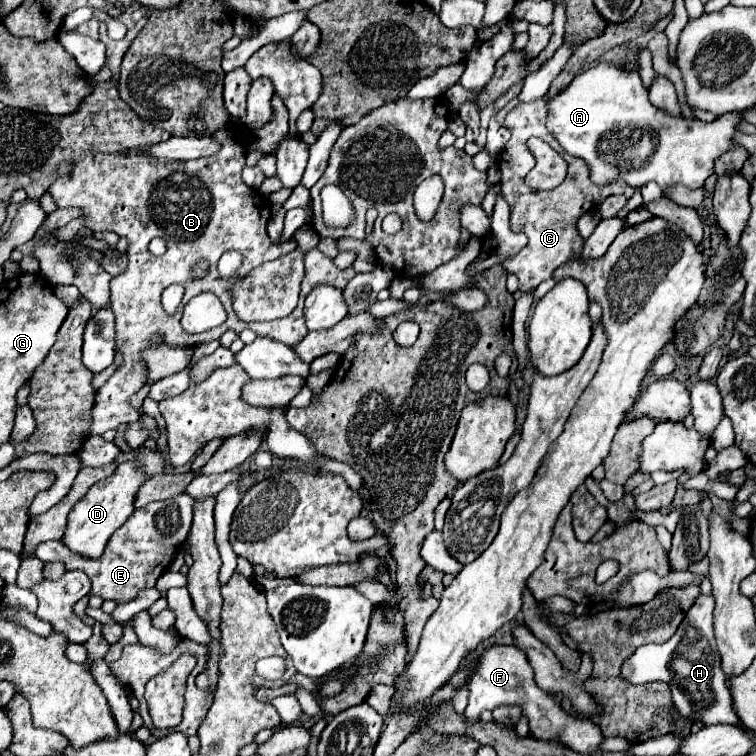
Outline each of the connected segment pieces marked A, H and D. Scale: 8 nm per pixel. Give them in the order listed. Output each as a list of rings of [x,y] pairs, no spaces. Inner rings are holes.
[[[600,62],[594,68],[578,74],[554,100],[548,100],[546,126],[568,154],[586,162],[590,168],[590,180],[594,184],[604,186],[622,180],[632,188],[642,188],[648,182],[656,182],[662,190],[678,184],[696,190],[702,188],[710,174],[714,174],[716,158],[736,146],[734,134],[738,132],[740,120],[744,120],[744,112],[728,112],[718,116],[714,122],[670,116],[650,102],[648,88],[636,70],[624,70],[616,64]],[[634,128],[652,138],[654,152],[638,166],[618,166],[616,154],[606,154],[606,146],[612,142],[604,144],[602,140],[620,130],[626,130],[624,136],[632,136]]]
[[[704,594],[698,596],[698,600],[690,608],[690,612],[686,614],[686,620],[682,620],[682,624],[678,626],[678,632],[668,642],[640,646],[622,664],[622,678],[628,684],[633,685],[646,684],[646,682],[654,682],[654,680],[666,682],[672,690],[672,702],[674,702],[676,710],[680,712],[682,718],[692,720],[692,724],[694,722],[702,722],[704,726],[710,726],[710,724],[740,724],[740,718],[736,716],[736,712],[732,708],[732,696],[730,696],[730,690],[726,688],[726,674],[722,672],[722,664],[720,664],[716,640],[714,640],[714,598],[712,596],[704,596]],[[688,628],[694,628],[702,636],[702,642],[690,640],[688,638]]]
[[[134,458],[134,460],[128,460],[128,462],[122,462],[118,464],[116,472],[106,478],[106,480],[100,480],[96,482],[90,492],[74,506],[74,510],[70,512],[68,516],[68,530],[64,534],[64,544],[76,552],[76,554],[82,554],[82,556],[88,556],[88,558],[98,558],[100,552],[106,548],[110,536],[132,516],[132,512],[136,510],[134,508],[134,498],[140,490],[140,486],[148,480],[150,476],[144,472],[144,468],[140,466],[140,460]]]

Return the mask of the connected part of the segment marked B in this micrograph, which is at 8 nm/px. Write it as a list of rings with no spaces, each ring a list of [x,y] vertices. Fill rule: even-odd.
[[[220,128],[212,134],[214,140],[220,142],[220,150],[212,156],[206,158],[196,158],[196,160],[182,160],[182,162],[166,162],[166,160],[138,160],[138,156],[126,158],[118,154],[102,154],[96,152],[94,156],[82,156],[82,160],[76,160],[74,168],[62,176],[62,180],[56,180],[48,192],[54,198],[54,204],[58,208],[68,208],[68,206],[78,206],[84,210],[86,214],[86,226],[92,232],[100,232],[100,230],[112,230],[118,236],[126,236],[128,238],[128,270],[116,278],[112,278],[110,288],[110,306],[114,310],[116,316],[116,338],[118,338],[118,350],[124,354],[124,364],[122,368],[116,370],[116,374],[98,390],[96,396],[96,404],[94,404],[94,412],[92,412],[92,434],[104,434],[106,430],[114,430],[120,424],[128,424],[128,422],[136,422],[140,418],[138,410],[130,404],[130,396],[136,394],[146,378],[148,378],[148,366],[144,360],[144,350],[150,346],[170,346],[170,348],[192,348],[210,340],[218,340],[226,330],[234,330],[236,334],[240,334],[244,328],[252,328],[258,336],[266,336],[266,338],[274,338],[286,346],[296,346],[298,342],[304,340],[304,336],[308,334],[308,328],[304,324],[304,314],[302,314],[302,306],[304,306],[304,298],[320,284],[332,284],[336,288],[342,290],[342,286],[348,284],[350,276],[354,276],[352,268],[346,270],[338,270],[330,258],[322,256],[318,248],[310,250],[305,256],[305,275],[301,283],[300,297],[298,304],[292,314],[284,319],[276,319],[267,322],[242,322],[240,318],[236,318],[234,310],[232,310],[232,286],[230,282],[222,282],[216,276],[216,262],[218,258],[226,252],[226,250],[238,250],[244,256],[242,268],[238,272],[236,278],[244,278],[250,270],[262,266],[264,262],[276,260],[282,254],[294,250],[297,244],[295,241],[288,241],[282,244],[272,244],[268,240],[266,234],[266,222],[270,218],[270,210],[268,210],[268,200],[262,198],[256,190],[248,188],[242,180],[242,170],[244,170],[244,158],[246,158],[246,150],[248,150],[248,142],[240,138],[240,134],[248,134],[246,130],[236,130],[236,128]],[[152,238],[164,238],[166,240],[166,254],[164,256],[152,256],[148,250],[148,242]],[[198,260],[206,260],[208,262],[208,274],[200,280],[192,278],[192,268],[198,264]],[[170,284],[182,284],[186,288],[182,304],[178,308],[178,312],[174,316],[164,318],[164,310],[160,306],[160,294],[166,286]],[[198,292],[214,292],[226,312],[228,318],[222,326],[216,326],[212,330],[206,330],[202,334],[186,334],[180,326],[180,316],[182,316],[182,308],[186,306],[186,300],[190,300],[192,296],[196,296]]]

